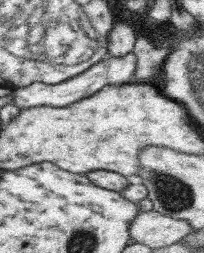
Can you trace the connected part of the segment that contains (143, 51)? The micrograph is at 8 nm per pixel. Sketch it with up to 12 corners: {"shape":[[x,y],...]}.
{"shape":[[138,36],[131,52],[137,60],[130,83],[144,85],[160,75],[166,49]]}

